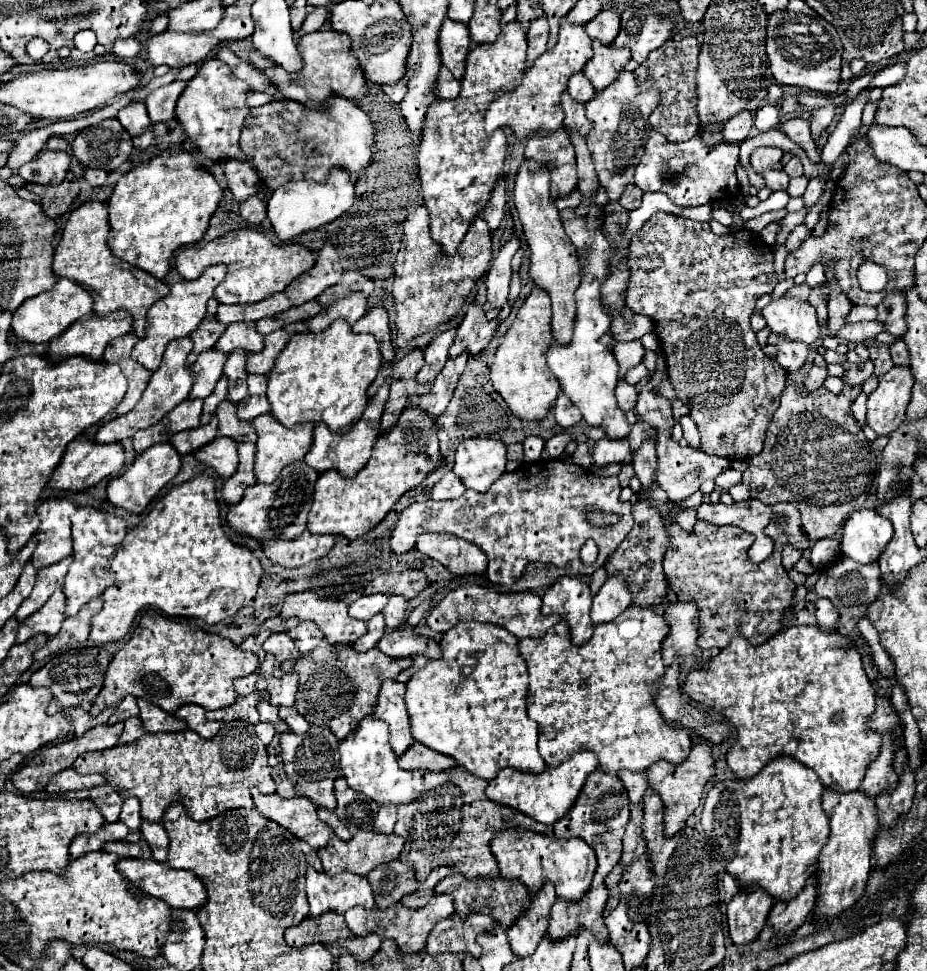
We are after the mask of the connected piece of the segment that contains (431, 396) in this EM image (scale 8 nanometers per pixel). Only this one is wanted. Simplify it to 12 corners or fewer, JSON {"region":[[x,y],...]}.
{"region":[[466,351],[448,359],[436,375],[430,393],[410,397],[438,417],[452,399],[458,377],[464,371]]}

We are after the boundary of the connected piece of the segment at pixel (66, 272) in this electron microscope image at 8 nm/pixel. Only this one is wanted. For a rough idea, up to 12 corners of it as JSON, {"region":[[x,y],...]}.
{"region":[[108,205],[66,221],[52,269],[94,297],[96,315],[126,309],[134,333],[170,287],[108,247]]}

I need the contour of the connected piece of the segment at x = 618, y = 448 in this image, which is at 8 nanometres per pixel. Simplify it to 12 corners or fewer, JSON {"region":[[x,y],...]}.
{"region":[[602,437],[594,445],[598,467],[624,463],[630,453],[628,437]]}

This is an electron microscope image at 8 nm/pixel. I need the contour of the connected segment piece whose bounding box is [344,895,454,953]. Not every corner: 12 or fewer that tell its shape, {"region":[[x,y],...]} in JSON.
{"region":[[450,895],[420,909],[402,903],[350,909],[356,935],[394,939],[404,953],[422,951],[430,929],[454,913]]}

